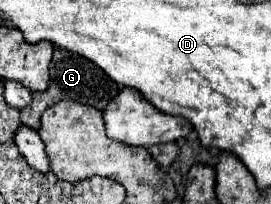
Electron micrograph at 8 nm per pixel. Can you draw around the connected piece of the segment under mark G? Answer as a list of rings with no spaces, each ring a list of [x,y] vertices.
[[[55,48],[53,52],[53,60],[51,60],[51,82],[49,88],[45,92],[33,92],[33,104],[27,106],[25,110],[21,110],[21,122],[31,126],[33,130],[39,130],[41,124],[41,116],[47,108],[51,108],[53,104],[61,102],[61,100],[75,100],[81,104],[89,104],[97,110],[105,110],[107,104],[119,94],[119,84],[113,82],[101,68],[97,68],[93,62],[89,62],[87,58],[67,52],[63,48]]]

